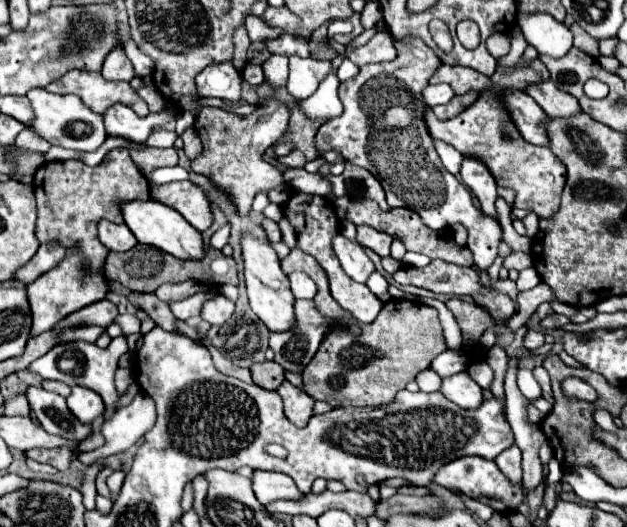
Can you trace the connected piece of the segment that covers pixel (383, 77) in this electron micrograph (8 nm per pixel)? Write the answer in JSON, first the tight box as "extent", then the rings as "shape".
{"extent":[314,38,502,270],"shape":[[[418,38],[394,42],[394,46],[398,50],[396,60],[362,66],[354,80],[340,84],[338,94],[344,112],[320,126],[314,138],[316,150],[320,154],[340,152],[352,164],[370,170],[384,186],[390,208],[406,206],[418,212],[432,230],[462,222],[468,228],[468,250],[474,256],[474,266],[486,270],[498,256],[502,226],[492,218],[484,218],[474,208],[470,190],[444,168],[424,122],[424,112],[430,106],[422,100],[422,90],[442,62]]]}

